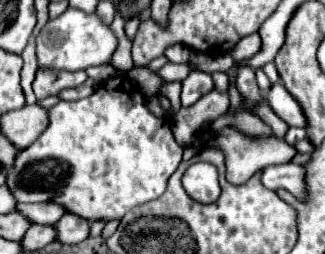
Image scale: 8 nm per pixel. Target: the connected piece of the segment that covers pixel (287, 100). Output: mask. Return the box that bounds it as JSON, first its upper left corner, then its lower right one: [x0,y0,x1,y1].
[268,84,308,128]

